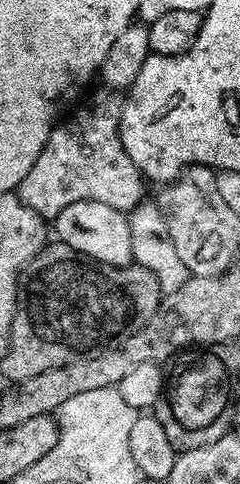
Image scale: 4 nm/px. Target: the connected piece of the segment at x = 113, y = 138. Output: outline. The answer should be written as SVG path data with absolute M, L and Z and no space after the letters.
M117 92L104 93L95 95L86 106L78 105L78 110L69 119L66 117L54 126L51 136L47 136L43 152L39 152L39 160L35 160L35 164L31 164L31 172L23 176L19 187L23 204L46 220L56 219L57 214L67 208L67 204L83 200L107 204L122 212L132 212L146 197L146 179L123 148L122 95Z

